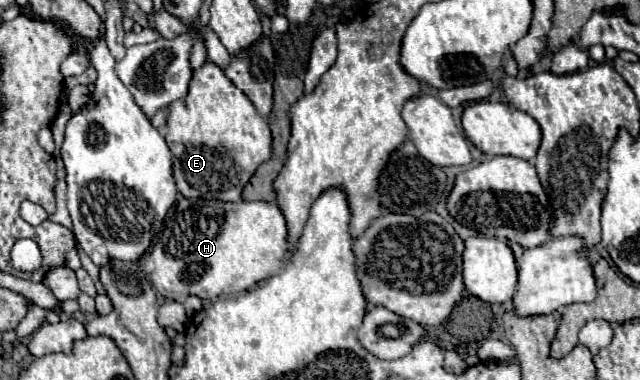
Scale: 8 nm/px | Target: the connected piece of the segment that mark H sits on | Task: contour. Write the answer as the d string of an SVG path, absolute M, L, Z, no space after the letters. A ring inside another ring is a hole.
M180 198L164 220L160 240L146 252L144 270L156 292L160 292L168 300L184 302L190 294L196 294L198 298L216 298L222 294L236 294L248 290L260 280L278 274L288 256L288 228L284 214L276 204L264 200L220 202L204 198Z

